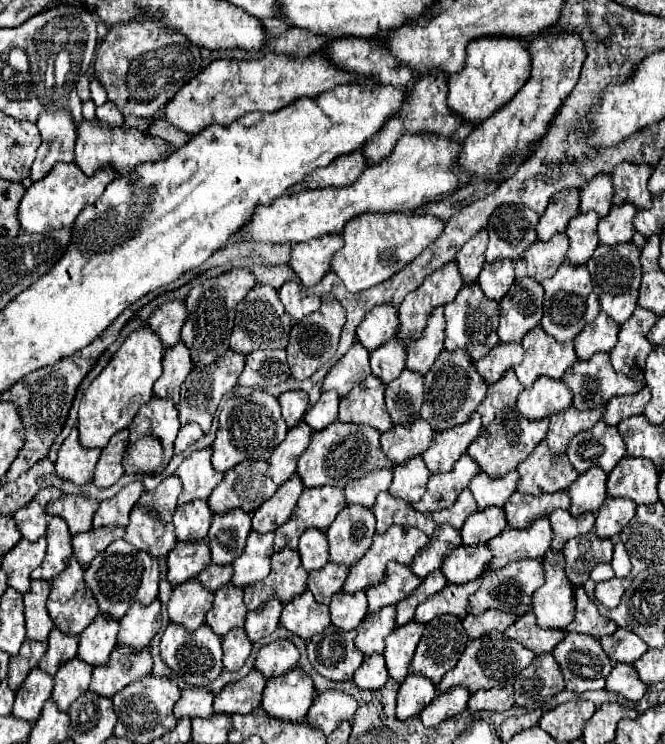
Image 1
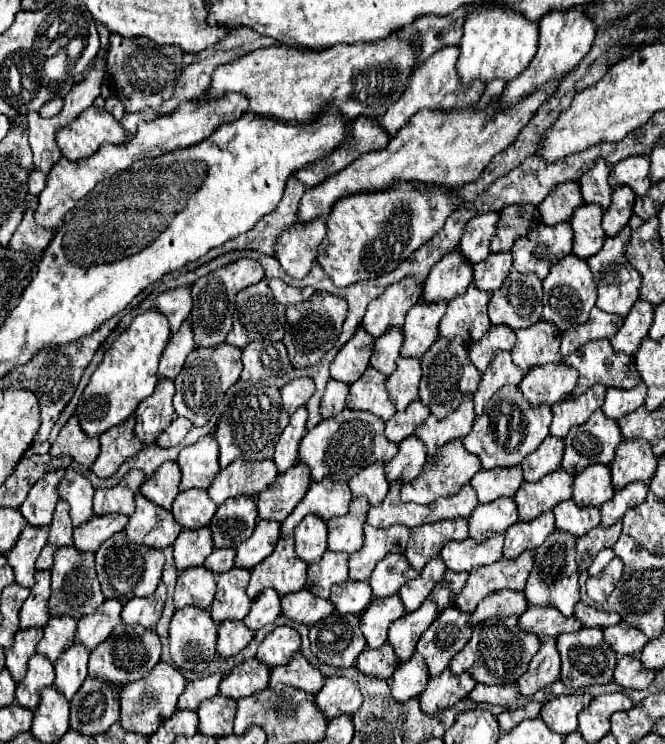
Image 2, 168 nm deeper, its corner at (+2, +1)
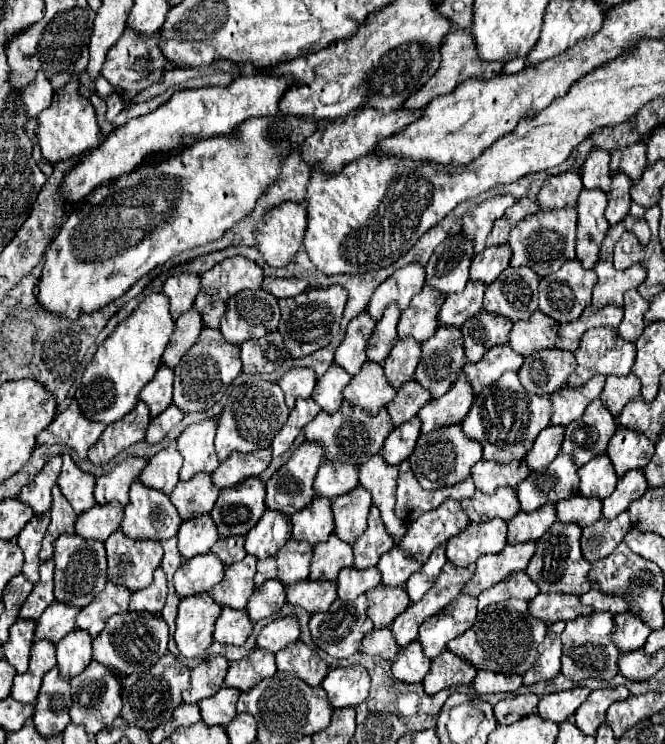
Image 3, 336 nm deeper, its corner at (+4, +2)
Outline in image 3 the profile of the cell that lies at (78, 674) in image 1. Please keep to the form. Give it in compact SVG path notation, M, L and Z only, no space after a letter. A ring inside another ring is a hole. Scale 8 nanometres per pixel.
M73 630L61 642L55 644L57 648L57 670L63 678L73 680L73 676L81 674L91 662L91 636L83 630Z

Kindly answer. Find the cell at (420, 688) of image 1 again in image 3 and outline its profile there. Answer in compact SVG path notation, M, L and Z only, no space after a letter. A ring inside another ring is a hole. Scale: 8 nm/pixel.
M415 640L409 646L401 648L395 662L393 662L393 678L397 682L407 682L407 684L417 684L423 682L431 668L429 658L425 658L421 644Z

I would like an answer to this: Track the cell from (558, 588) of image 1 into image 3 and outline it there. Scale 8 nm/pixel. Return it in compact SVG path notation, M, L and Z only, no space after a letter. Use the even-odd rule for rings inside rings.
M555 522L547 530L547 534L537 540L537 550L525 572L539 586L539 592L559 592L559 594L573 594L573 596L581 596L581 594L589 592L589 588L591 588L587 582L589 562L581 556L579 538L581 538L579 526ZM557 562L569 562L569 568L565 568Z

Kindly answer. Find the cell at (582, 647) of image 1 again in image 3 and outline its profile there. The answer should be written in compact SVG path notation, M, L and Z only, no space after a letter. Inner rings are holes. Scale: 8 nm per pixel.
M589 614L581 616L577 620L567 622L565 630L561 632L563 642L563 656L561 656L561 674L569 680L585 680L585 678L597 678L597 680L611 680L617 674L617 658L619 654L597 654L593 650L603 648L607 652L613 652L617 646L611 640L613 632L613 614Z

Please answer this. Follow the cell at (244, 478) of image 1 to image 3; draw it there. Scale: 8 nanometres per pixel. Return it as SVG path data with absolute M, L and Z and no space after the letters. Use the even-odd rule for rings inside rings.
M255 450L251 454L233 452L225 462L219 464L219 468L211 474L213 476L213 488L225 490L233 488L245 478L255 478L263 470L267 470L271 464L271 452L269 450Z

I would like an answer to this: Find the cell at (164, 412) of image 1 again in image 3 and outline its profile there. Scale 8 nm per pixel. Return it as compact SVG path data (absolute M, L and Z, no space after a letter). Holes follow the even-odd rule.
M161 364L155 378L141 390L139 398L149 406L151 418L155 418L155 416L163 414L167 410L167 406L173 404L171 394L173 394L173 370L167 368L165 364Z

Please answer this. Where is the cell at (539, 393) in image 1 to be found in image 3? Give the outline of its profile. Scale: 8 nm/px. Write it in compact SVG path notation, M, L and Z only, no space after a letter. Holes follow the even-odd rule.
M539 350L525 358L519 380L529 394L553 394L565 386L569 374L575 370L575 356L563 350Z

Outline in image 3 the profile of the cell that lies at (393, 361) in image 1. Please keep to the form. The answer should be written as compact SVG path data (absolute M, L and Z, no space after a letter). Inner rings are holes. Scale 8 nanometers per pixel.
M393 304L393 306L389 306L389 308L385 310L383 318L377 322L375 332L371 334L369 344L367 344L367 358L369 358L371 362L381 364L381 362L387 358L391 346L395 346L395 342L397 342L397 322L399 322L399 314L401 314L399 308Z

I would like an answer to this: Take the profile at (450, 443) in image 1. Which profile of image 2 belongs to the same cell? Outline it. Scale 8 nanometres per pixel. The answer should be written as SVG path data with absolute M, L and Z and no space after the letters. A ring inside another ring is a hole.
M463 395L461 405L451 411L449 415L445 415L443 419L437 419L435 415L429 415L415 431L415 435L425 443L427 447L427 455L435 455L437 447L441 447L443 443L451 441L451 439L463 439L463 435L467 435L473 427L473 399L471 395Z

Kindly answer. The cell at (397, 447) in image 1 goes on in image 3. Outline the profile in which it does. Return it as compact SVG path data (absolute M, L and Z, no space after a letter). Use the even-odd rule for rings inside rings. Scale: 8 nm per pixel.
M415 380L401 386L401 390L393 398L393 402L387 404L387 412L393 420L393 426L399 426L399 424L411 420L429 400L431 400L429 392L421 384L417 384ZM421 394L425 394L425 398Z

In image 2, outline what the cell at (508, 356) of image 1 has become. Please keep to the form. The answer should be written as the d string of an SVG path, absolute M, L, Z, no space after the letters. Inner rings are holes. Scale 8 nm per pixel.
M507 325L491 327L479 341L471 343L469 357L479 371L485 371L489 361L497 351L511 351L515 343L515 333Z

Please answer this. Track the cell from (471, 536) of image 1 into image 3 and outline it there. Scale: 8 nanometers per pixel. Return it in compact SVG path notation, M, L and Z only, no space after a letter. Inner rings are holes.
M501 486L493 494L483 494L475 490L473 498L461 502L461 508L471 518L471 522L487 522L493 518L501 518L507 522L519 512L519 502L513 488Z

